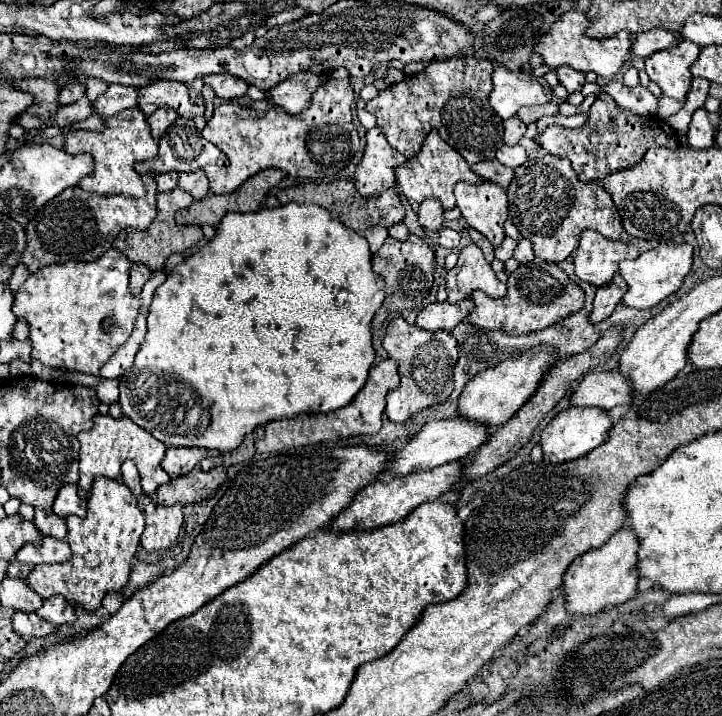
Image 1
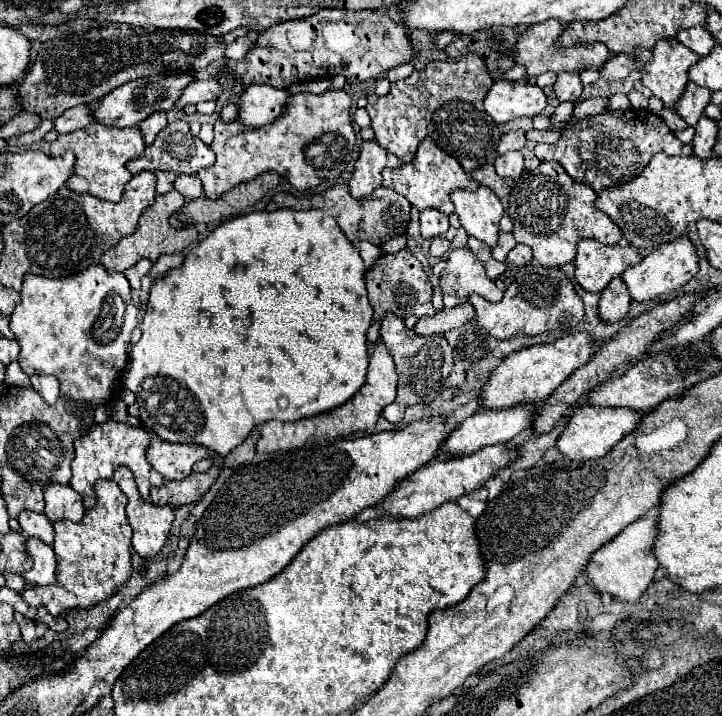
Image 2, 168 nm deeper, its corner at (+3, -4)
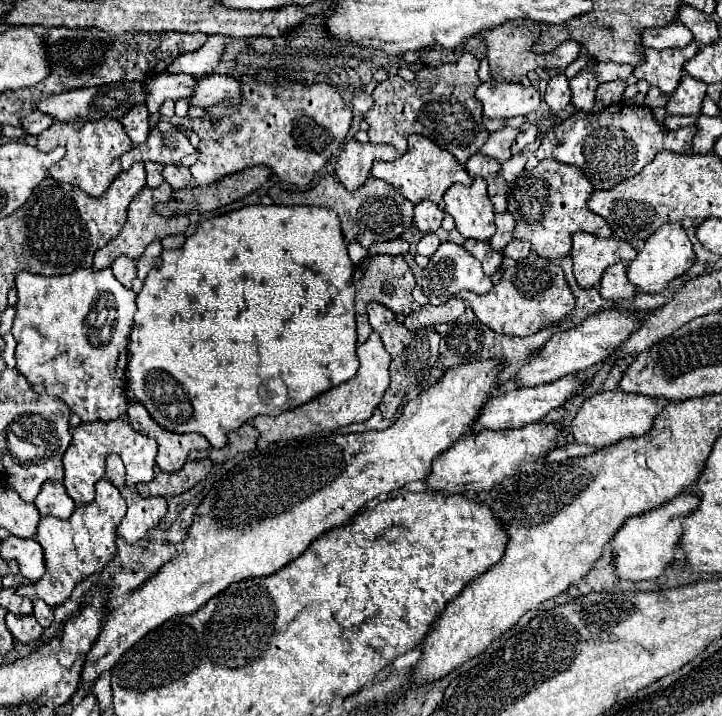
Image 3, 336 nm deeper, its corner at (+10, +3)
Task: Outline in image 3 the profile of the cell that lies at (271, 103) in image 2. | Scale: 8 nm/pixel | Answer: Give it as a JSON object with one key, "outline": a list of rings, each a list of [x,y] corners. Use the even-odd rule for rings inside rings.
{"outline":[[[211,72],[207,76],[203,76],[201,80],[197,80],[193,94],[187,98],[189,106],[199,106],[199,108],[207,108],[209,104],[217,104],[221,100],[229,100],[233,104],[239,104],[239,84],[235,78],[221,74],[221,72]]]}

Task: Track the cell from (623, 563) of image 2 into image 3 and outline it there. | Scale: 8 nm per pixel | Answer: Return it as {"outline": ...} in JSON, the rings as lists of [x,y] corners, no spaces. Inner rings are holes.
{"outline":[[[679,494],[671,502],[645,512],[641,516],[629,518],[619,532],[613,536],[613,554],[619,578],[625,580],[651,580],[657,578],[667,566],[675,560],[675,548],[681,540],[681,520],[689,516],[699,506],[699,498],[695,494]]]}

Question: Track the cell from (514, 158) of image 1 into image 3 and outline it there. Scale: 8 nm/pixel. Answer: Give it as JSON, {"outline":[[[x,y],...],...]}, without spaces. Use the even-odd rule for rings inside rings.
{"outline":[[[523,154],[511,156],[507,162],[501,164],[501,176],[503,176],[507,182],[515,182],[515,180],[521,176],[525,164],[527,164],[527,158],[525,158]]]}

